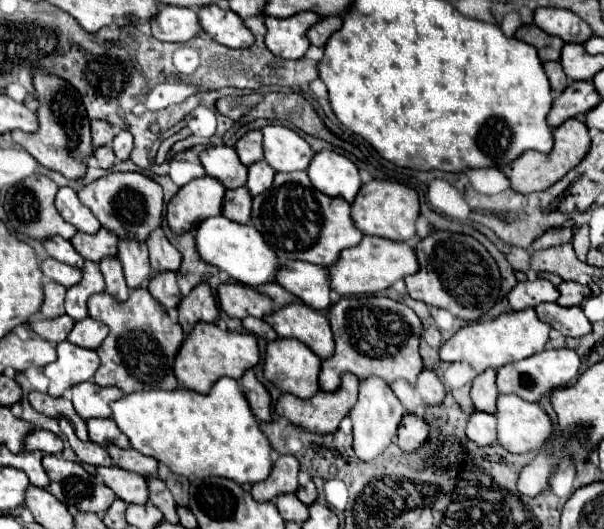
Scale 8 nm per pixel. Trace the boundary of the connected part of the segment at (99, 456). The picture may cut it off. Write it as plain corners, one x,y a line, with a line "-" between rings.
59,418
59,426
61,426
63,434
67,436
73,452
79,456
81,462
93,464
93,466
113,466
113,460
111,460
111,456
107,454
107,450
103,446
95,446
93,442
79,442
79,438
75,436
71,424
65,418

